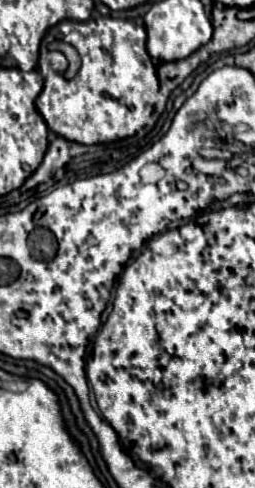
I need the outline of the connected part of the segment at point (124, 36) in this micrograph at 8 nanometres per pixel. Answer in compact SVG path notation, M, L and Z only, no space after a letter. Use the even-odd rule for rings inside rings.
M109 16L85 22L63 20L49 30L49 40L71 44L83 62L71 80L51 82L51 78L45 78L45 86L35 100L39 114L55 134L79 144L107 144L129 138L147 124L153 114L159 79L145 52L145 28Z

